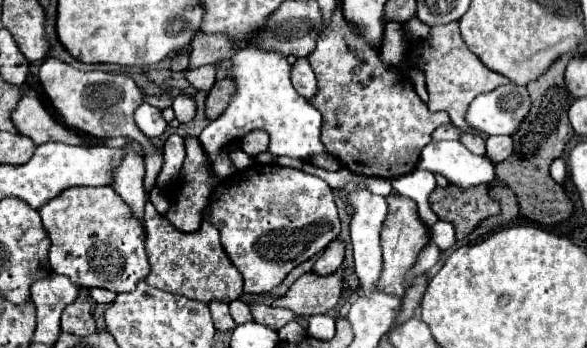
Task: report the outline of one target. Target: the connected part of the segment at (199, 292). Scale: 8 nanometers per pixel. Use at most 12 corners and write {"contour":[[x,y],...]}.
{"contour":[[145,205],[151,287],[209,303],[243,293],[211,217],[181,233]]}

